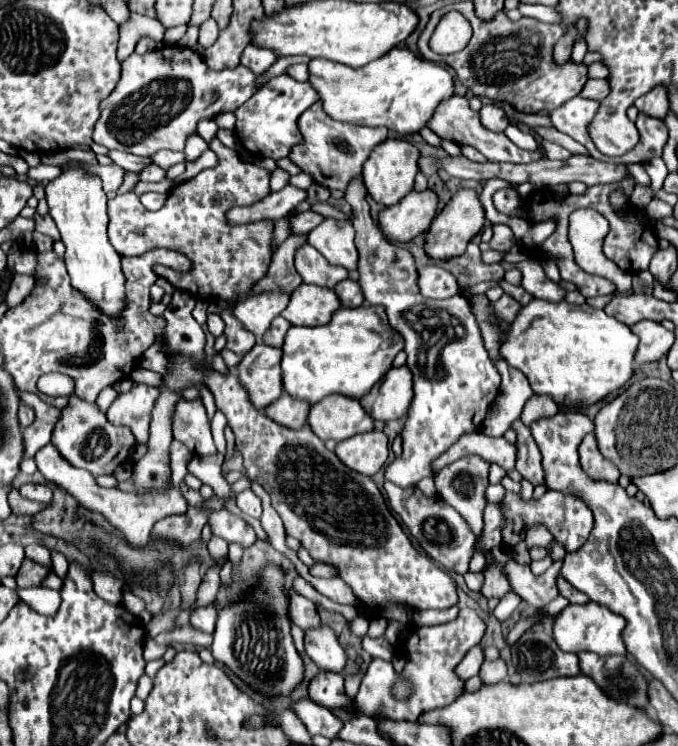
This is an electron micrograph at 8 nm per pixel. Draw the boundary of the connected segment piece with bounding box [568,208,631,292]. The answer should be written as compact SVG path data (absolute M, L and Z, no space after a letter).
M592 208L575 210L569 217L568 237L577 264L585 272L615 282L617 292L625 292L631 288L631 274L623 272L602 252L602 244L608 232L608 221Z

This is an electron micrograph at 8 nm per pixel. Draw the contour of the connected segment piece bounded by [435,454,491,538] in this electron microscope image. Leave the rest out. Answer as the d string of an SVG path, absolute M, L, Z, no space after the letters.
M463 456L455 462L451 462L449 466L445 466L443 470L439 470L439 474L435 476L435 484L437 484L437 494L439 498L443 498L449 506L453 506L469 524L471 532L481 538L483 534L483 510L487 506L487 498L485 498L485 490L489 486L487 474L489 474L489 462L485 458L479 456Z

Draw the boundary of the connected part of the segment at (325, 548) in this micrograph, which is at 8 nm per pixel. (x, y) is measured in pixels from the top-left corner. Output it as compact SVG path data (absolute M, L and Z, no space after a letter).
M207 368L205 386L213 392L217 408L227 416L227 422L237 436L237 448L243 454L245 474L269 492L273 508L279 512L285 524L287 536L297 538L315 560L337 566L339 578L343 578L351 586L355 596L365 606L375 608L383 606L385 602L401 602L413 610L443 610L457 604L457 590L453 578L441 568L437 568L429 556L421 554L411 544L395 516L389 512L377 484L369 476L357 474L355 470L347 468L333 452L325 448L323 442L319 442L319 438L315 438L315 434L311 434L307 426L303 426L303 430L291 430L267 418L251 404L247 392L239 386L235 374L221 376L219 372Z

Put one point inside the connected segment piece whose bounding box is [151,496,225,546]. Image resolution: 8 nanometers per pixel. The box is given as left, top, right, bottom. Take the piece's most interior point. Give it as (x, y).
(185, 528)

